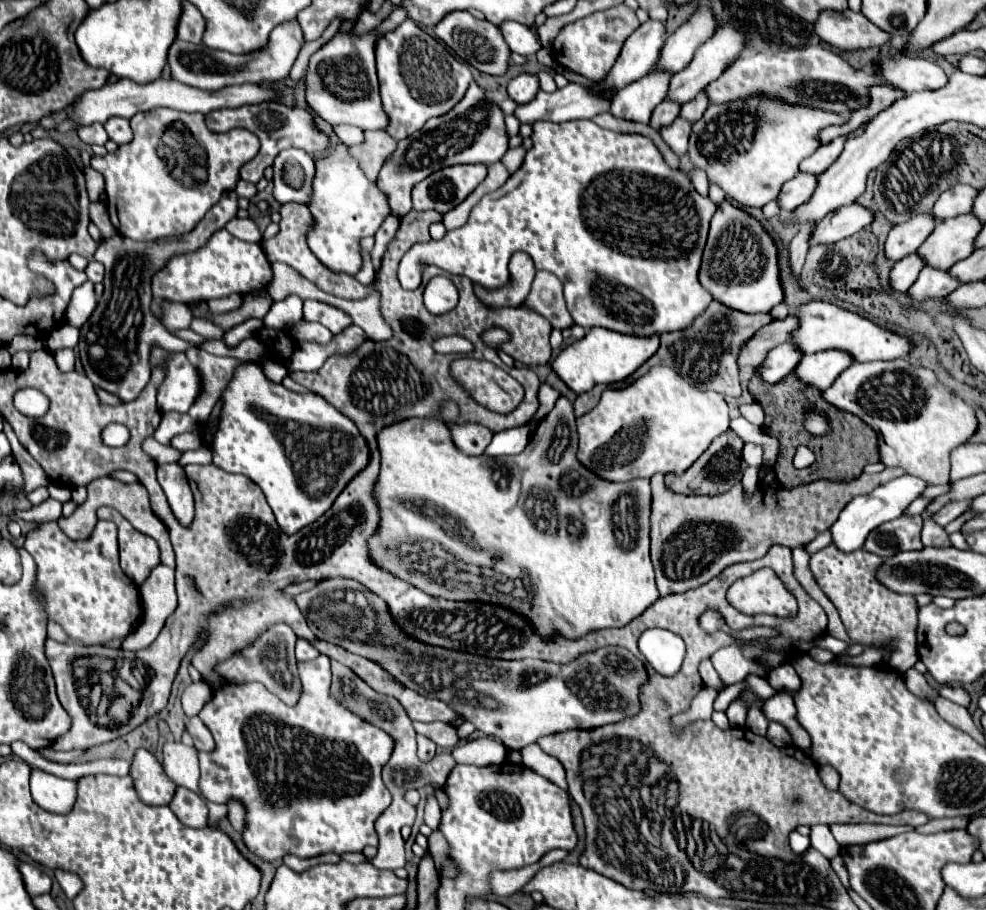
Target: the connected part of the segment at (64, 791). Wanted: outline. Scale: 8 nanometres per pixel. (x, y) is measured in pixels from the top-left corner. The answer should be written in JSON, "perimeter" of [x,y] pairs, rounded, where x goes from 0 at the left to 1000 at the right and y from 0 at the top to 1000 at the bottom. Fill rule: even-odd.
{"perimeter":[[[31,845],[31,874],[33,880],[52,893],[72,891],[78,874],[78,858],[62,856],[42,845]]]}

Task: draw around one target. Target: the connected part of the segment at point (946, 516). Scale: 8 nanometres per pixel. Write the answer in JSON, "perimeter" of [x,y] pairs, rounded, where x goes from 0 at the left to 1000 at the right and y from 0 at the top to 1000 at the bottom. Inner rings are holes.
{"perimeter":[[[967,551],[967,553],[960,553],[952,564],[946,566],[946,573],[950,573],[950,577],[958,579],[967,570],[971,570],[971,566],[975,566],[981,557],[983,557],[983,551]]]}

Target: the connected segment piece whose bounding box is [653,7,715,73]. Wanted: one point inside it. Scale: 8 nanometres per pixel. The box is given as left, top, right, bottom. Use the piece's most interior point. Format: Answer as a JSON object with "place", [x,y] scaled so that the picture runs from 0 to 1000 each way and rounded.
{"place":[690,52]}

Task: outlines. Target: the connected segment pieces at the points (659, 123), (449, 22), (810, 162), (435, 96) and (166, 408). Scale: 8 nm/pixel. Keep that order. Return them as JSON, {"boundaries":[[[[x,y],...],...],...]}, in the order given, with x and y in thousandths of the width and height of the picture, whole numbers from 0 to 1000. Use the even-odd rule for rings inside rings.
{"boundaries":[[[[672,111],[672,113],[668,113],[666,118],[664,118],[664,122],[662,122],[662,126],[660,126],[660,140],[664,140],[664,144],[670,144],[672,140],[676,140],[676,137],[681,137],[681,133],[685,133],[687,131],[687,126],[689,126],[689,115],[687,113],[681,113],[681,111]]],[[[459,12],[459,14],[451,16],[451,21],[447,25],[441,27],[441,36],[470,67],[474,67],[488,80],[494,80],[494,82],[512,82],[514,80],[518,54],[514,52],[514,47],[510,47],[510,38],[506,38],[506,30],[496,25],[494,21],[486,23],[476,12]]],[[[851,151],[847,155],[843,155],[841,159],[833,159],[823,173],[818,173],[816,177],[812,177],[810,188],[818,188],[818,190],[835,190],[855,166],[855,157],[859,155],[859,151]]],[[[417,21],[382,43],[380,63],[388,120],[397,131],[390,144],[401,155],[425,144],[433,131],[457,122],[470,109],[476,91],[480,89],[476,71],[463,67],[445,45],[435,41]]],[[[161,381],[153,388],[153,401],[169,399],[169,414],[159,430],[159,447],[163,454],[188,454],[202,434],[202,410],[190,397],[188,388],[171,388]]]]}

